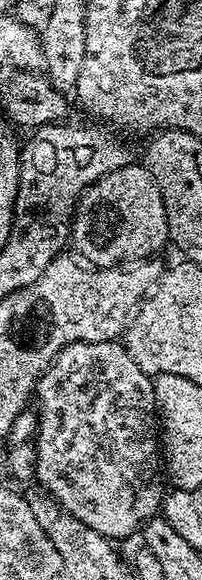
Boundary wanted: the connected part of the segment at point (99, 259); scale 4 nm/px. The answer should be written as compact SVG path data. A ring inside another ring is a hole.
M140 163L123 165L121 169L108 173L88 186L77 201L74 210L70 234L71 248L87 264L98 269L124 267L129 263L155 258L156 252L164 244L167 246L170 238L168 236L166 207L164 201L158 201L160 191L154 191L154 186L156 186L156 180L152 178L152 174L148 172L147 168Z

